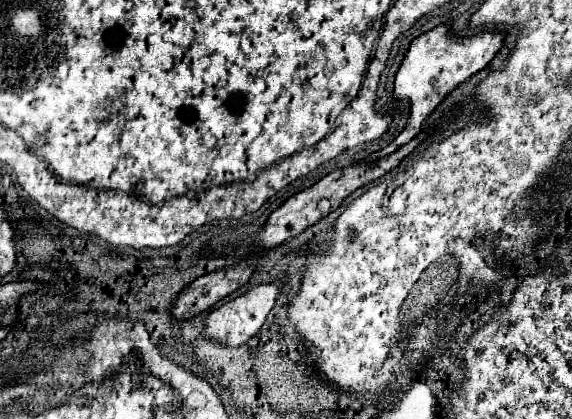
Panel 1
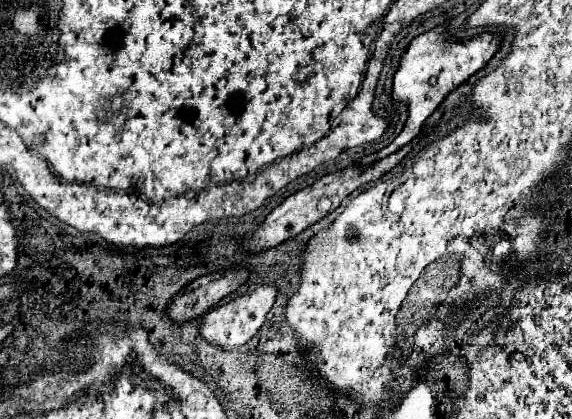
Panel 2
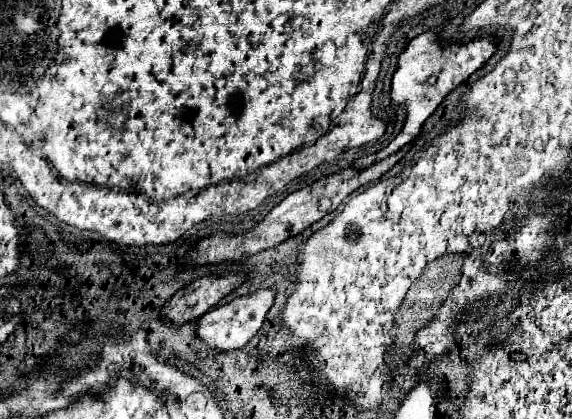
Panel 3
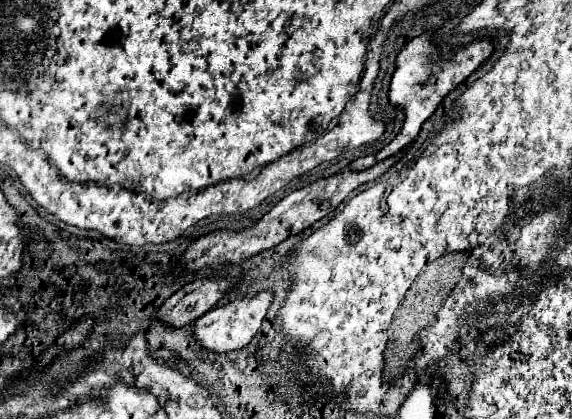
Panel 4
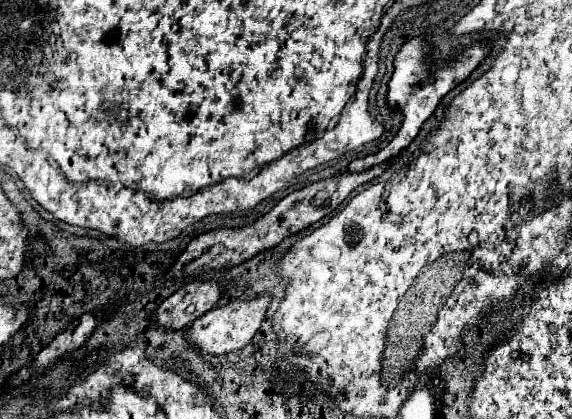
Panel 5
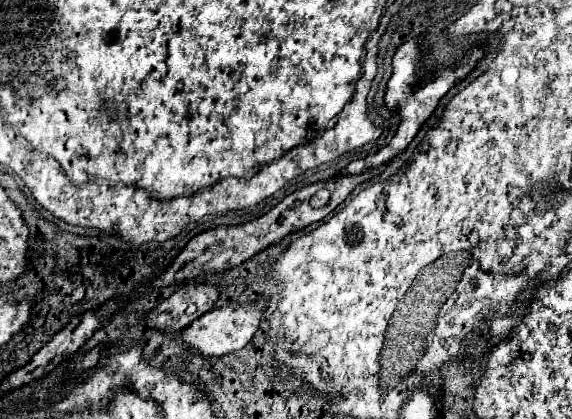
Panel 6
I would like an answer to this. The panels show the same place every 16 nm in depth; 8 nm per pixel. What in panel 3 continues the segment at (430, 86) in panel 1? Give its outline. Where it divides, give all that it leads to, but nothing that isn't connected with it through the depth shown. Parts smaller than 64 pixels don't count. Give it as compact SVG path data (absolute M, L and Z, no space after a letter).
M426 32L426 34L410 40L408 46L398 56L398 68L394 72L392 90L390 90L390 100L394 104L406 106L406 124L388 146L374 155L375 161L380 161L410 144L421 131L424 120L436 110L436 106L444 100L448 92L454 90L458 84L462 84L472 72L476 72L494 54L494 50L496 50L496 46L494 46L492 38L488 38L488 36L472 40L464 46L448 46L446 52L436 42L434 32Z

